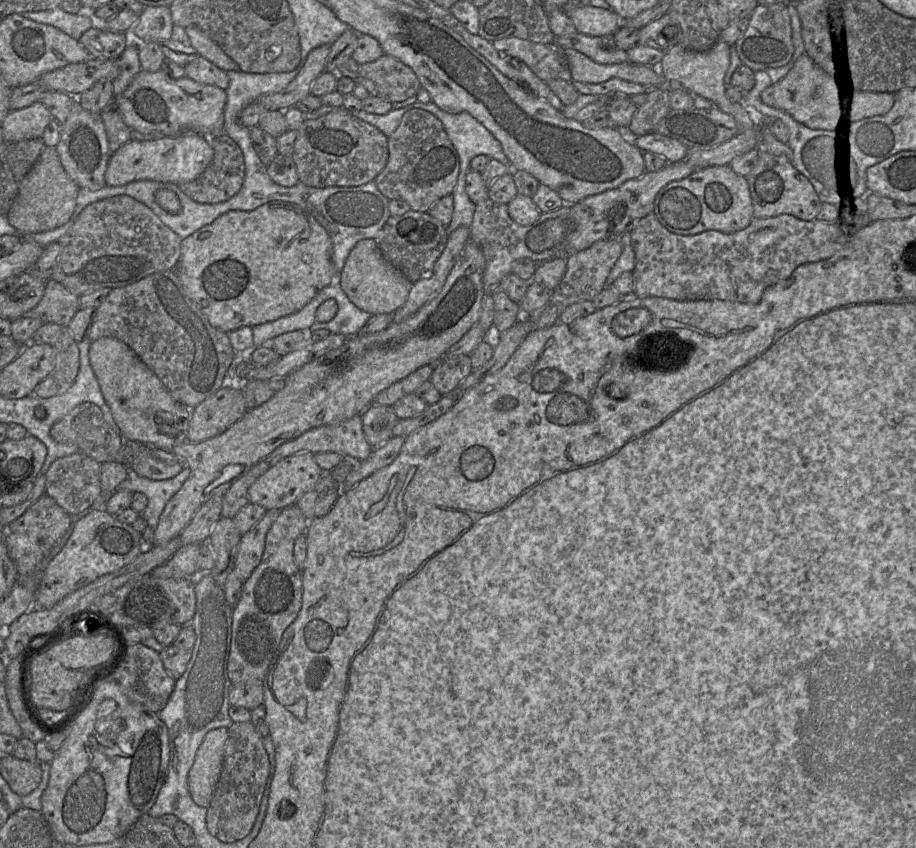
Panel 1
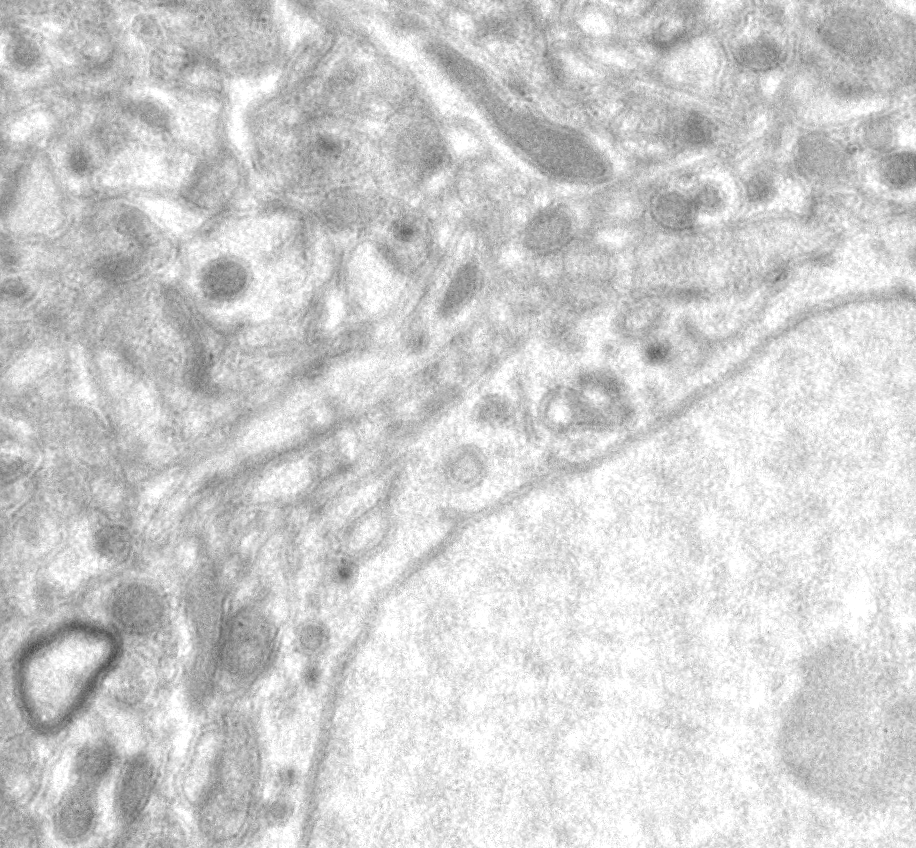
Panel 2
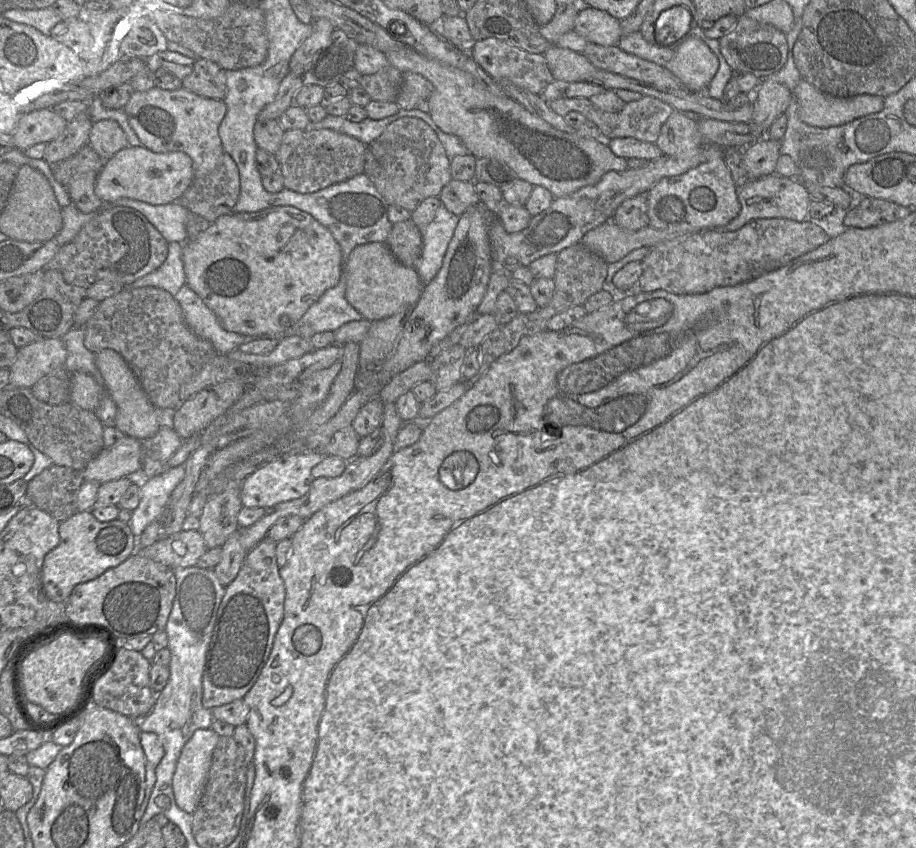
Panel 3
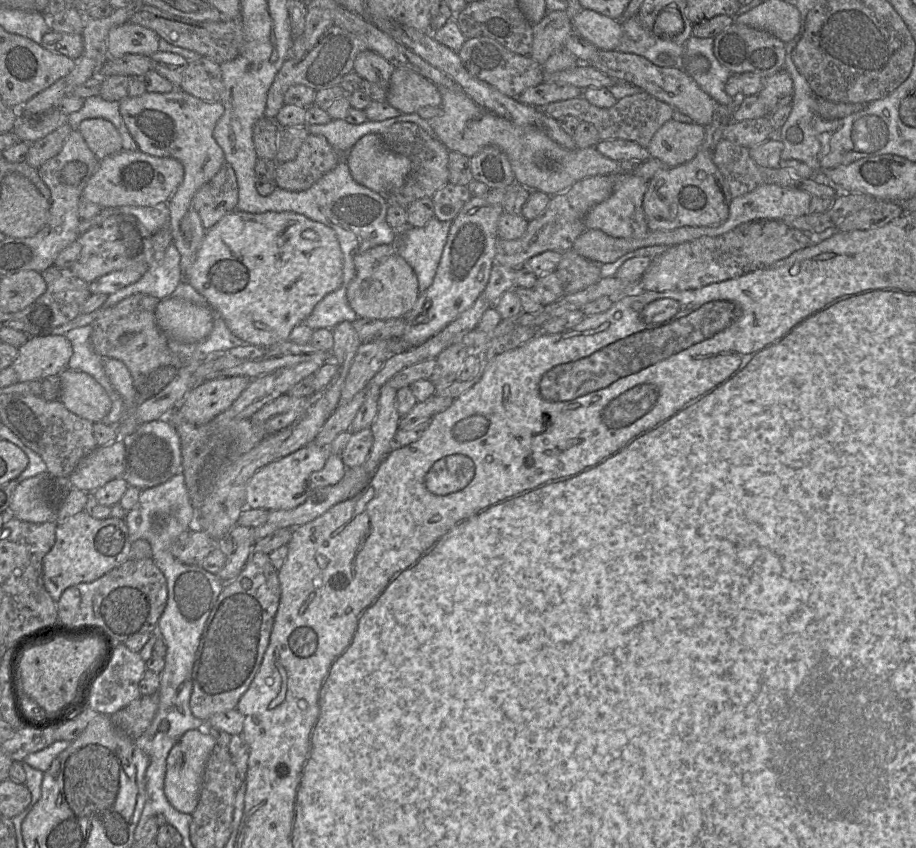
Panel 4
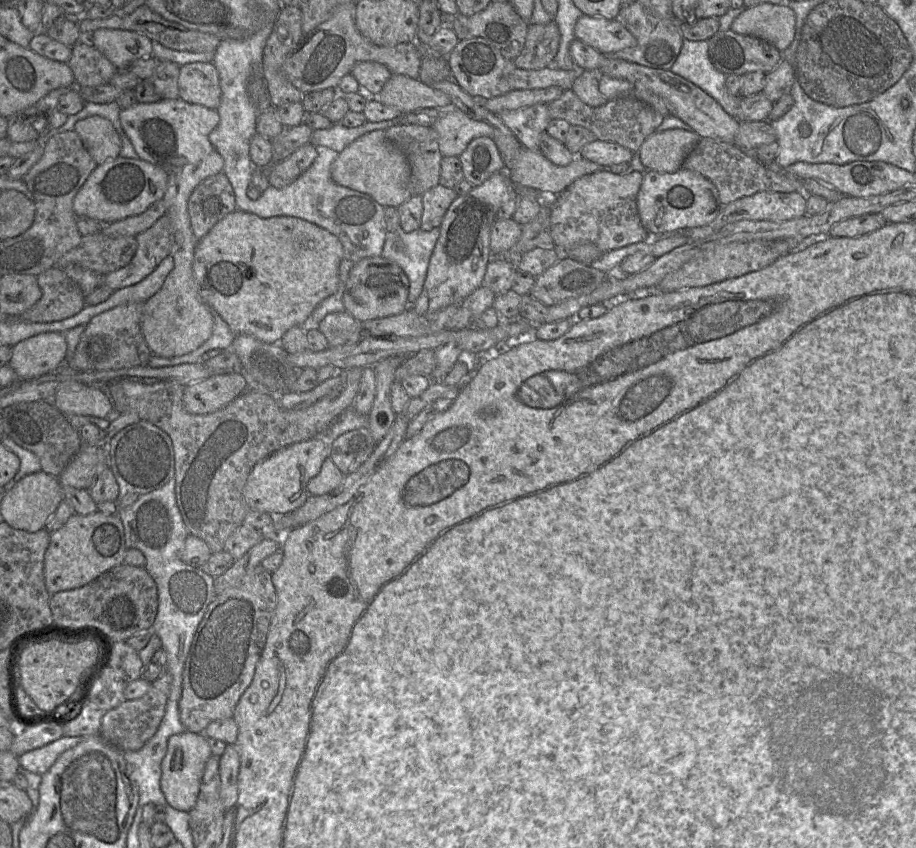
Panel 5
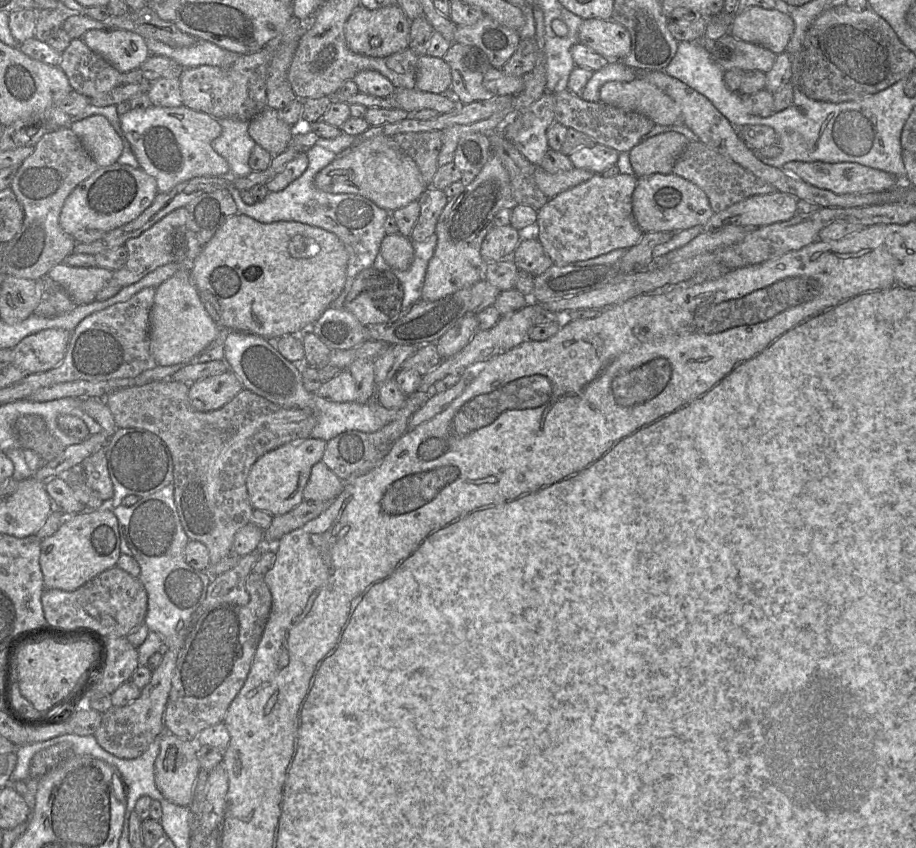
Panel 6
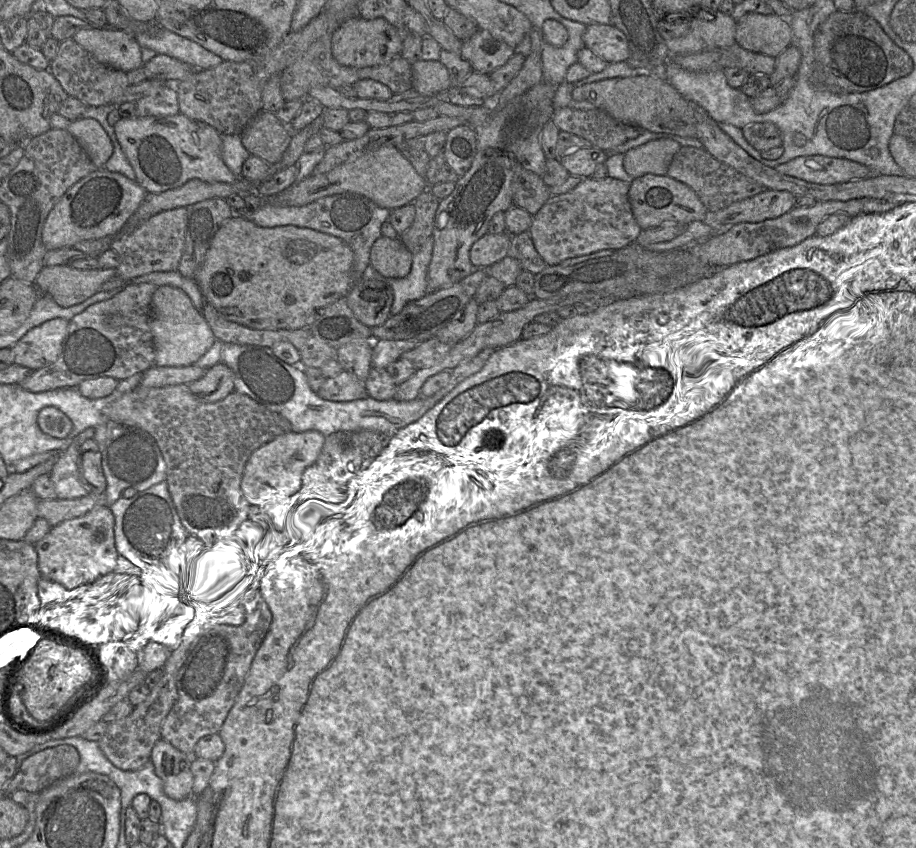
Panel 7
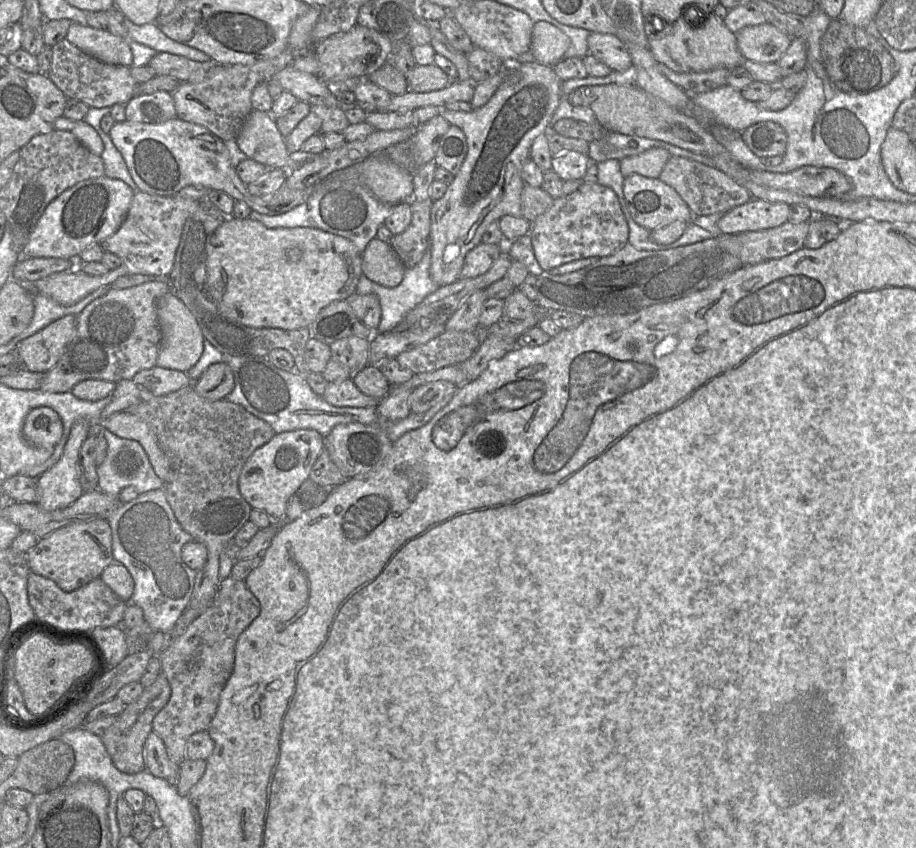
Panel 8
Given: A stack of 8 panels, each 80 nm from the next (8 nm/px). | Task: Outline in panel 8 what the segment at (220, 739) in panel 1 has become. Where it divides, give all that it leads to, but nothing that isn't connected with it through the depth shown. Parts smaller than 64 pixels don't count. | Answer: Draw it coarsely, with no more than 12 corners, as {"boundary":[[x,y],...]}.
{"boundary":[[151,732],[143,755],[146,770],[176,785],[179,764]]}

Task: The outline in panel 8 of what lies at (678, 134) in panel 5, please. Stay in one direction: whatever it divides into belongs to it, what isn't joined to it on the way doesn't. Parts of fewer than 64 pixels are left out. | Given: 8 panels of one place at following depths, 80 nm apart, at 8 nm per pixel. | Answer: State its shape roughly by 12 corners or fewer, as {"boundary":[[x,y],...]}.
{"boundary":[[651,148],[620,161],[624,177],[659,179],[669,151]]}

